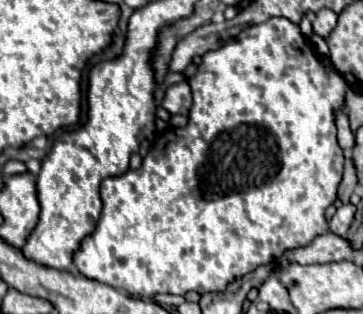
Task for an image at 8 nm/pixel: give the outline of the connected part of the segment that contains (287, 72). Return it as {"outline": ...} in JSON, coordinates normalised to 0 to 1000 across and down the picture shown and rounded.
{"outline":[[[744,57],[727,76],[689,83],[667,96],[656,121],[634,121],[617,146],[601,159],[567,166],[556,178],[556,204],[545,210],[545,229],[534,248],[518,255],[534,331],[523,344],[523,382],[507,408],[468,408],[452,427],[441,427],[424,446],[424,465],[391,510],[386,541],[353,541],[347,554],[325,567],[292,567],[275,592],[281,618],[281,688],[264,713],[264,732],[242,745],[220,790],[204,803],[204,854],[253,892],[287,898],[309,917],[342,917],[358,943],[375,949],[419,949],[424,936],[512,936],[518,924],[534,924],[545,936],[567,930],[601,930],[617,924],[628,898],[645,885],[667,885],[705,847],[738,841],[744,822],[777,809],[777,796],[793,790],[826,790],[854,777],[871,752],[898,745],[898,662],[920,650],[926,605],[942,573],[942,535],[948,535],[948,497],[942,471],[926,452],[926,401],[915,357],[926,344],[948,338],[948,293],[953,293],[953,255],[904,217],[904,191],[882,185],[871,159],[860,153],[854,127],[826,108],[826,89],[804,70],[788,70],[788,57]]]}

